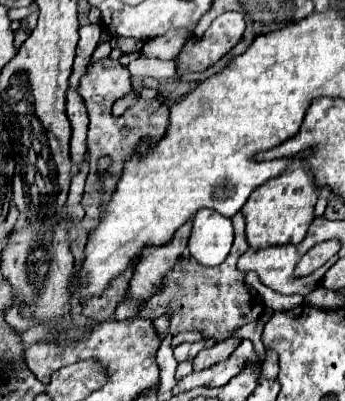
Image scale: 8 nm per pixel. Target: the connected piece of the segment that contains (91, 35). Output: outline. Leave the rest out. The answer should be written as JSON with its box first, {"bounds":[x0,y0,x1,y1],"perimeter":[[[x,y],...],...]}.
{"bounds":[68,24,102,94],"perimeter":[[[86,24],[80,28],[80,46],[78,46],[78,54],[74,60],[74,70],[70,76],[68,94],[78,94],[78,92],[74,92],[74,88],[78,88],[78,80],[82,76],[82,64],[86,64],[86,60],[90,60],[96,44],[100,42],[100,34],[102,34],[100,24]]]}

